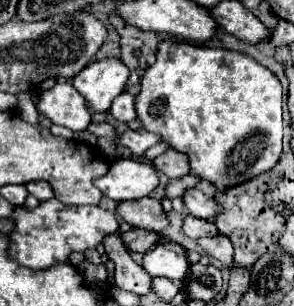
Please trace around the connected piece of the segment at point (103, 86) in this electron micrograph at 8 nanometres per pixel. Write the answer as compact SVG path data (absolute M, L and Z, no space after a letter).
M102 59L82 69L72 85L86 99L90 113L104 113L110 109L114 97L124 91L128 81L128 67L120 59Z

